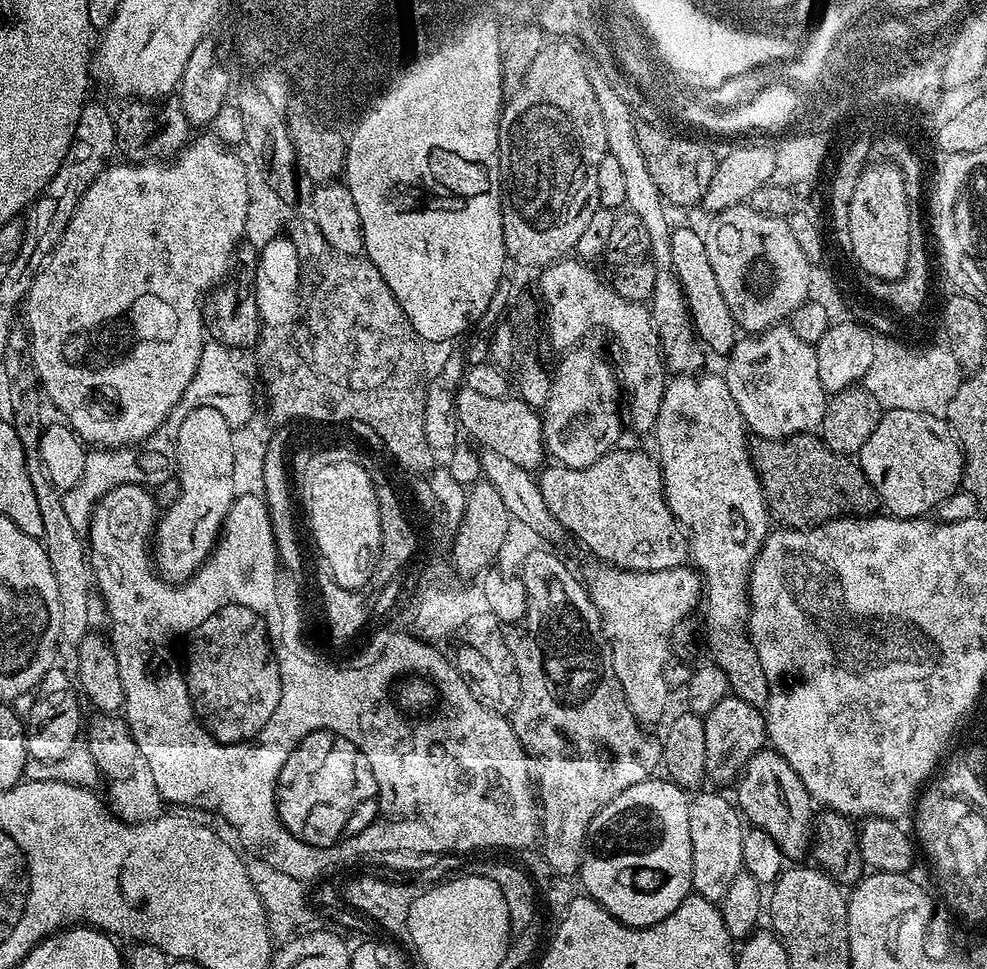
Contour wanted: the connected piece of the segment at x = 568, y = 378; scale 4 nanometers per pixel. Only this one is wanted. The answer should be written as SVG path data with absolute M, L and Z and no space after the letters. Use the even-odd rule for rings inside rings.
M577 346L565 351L556 368L551 373L550 396L542 409L544 428L544 446L549 457L553 456L557 465L565 468L585 468L621 443L620 416L622 420L622 385L618 372L611 363L608 364L592 348Z

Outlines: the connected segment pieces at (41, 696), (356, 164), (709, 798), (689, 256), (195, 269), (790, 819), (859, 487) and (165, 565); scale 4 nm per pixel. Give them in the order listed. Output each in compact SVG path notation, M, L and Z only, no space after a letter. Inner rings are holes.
M54 666L40 679L34 691L31 693L32 705L28 708L28 720L26 716L26 727L24 729L24 745L28 747L28 755L34 760L57 760L62 758L77 743L76 735L81 735L82 720L80 724L80 704L76 701L78 697L77 689L74 687L74 680L71 675L68 676L60 669L60 666Z
M477 19L471 20L471 23L463 27L449 43L444 44L440 52L434 56L429 56L424 59L423 63L416 64L407 72L407 75L399 80L398 84L384 96L383 100L379 100L376 107L371 111L371 115L364 120L360 126L360 131L357 132L354 141L347 141L346 147L348 149L348 156L344 159L344 170L342 173L343 179L346 181L350 194L354 198L354 204L358 206L358 216L362 218L362 232L364 234L364 250L363 255L368 257L370 262L374 262L374 266L378 266L378 274L382 274L382 278L386 278L386 286L390 286L390 290L394 294L394 298L398 298L398 302L402 306L402 310L406 310L406 318L410 318L410 322L414 326L414 330L420 335L421 341L436 344L439 340L452 340L455 336L460 336L472 323L483 321L484 313L488 311L490 306L490 298L494 298L494 294L498 290L500 281L505 279L506 272L504 272L504 264L506 265L506 253L504 250L504 217L499 214L499 209L496 208L496 197L493 191L496 189L497 177L497 151L500 148L500 107L504 100L503 96L503 78L499 69L499 53L496 47L496 37L501 28L501 25L496 20Z
M700 790L688 801L690 810L690 850L692 851L692 892L713 902L724 899L730 882L744 871L742 838L745 821L731 799L716 792Z
M692 228L671 229L670 252L672 254L672 269L675 277L680 281L684 291L684 300L688 304L692 318L692 327L699 337L699 343L709 353L717 352L720 358L727 357L738 339L738 329L734 314L730 314L730 306L722 296L722 289L718 286L718 278L714 278L714 269L710 266L710 254L706 254L706 239Z
M216 134L200 136L180 149L167 162L151 164L133 164L131 162L113 163L93 180L84 193L70 218L66 230L60 235L55 250L34 278L27 296L22 301L24 323L29 340L28 355L30 367L36 372L39 387L46 397L47 403L53 404L61 412L68 427L75 432L85 445L97 449L124 448L127 444L139 444L171 414L174 406L182 398L186 386L190 386L190 378L194 378L194 370L198 370L198 362L202 358L202 350L206 343L204 327L203 303L206 294L213 291L229 275L228 267L232 264L232 251L245 239L244 227L247 224L248 191L250 176L244 173L244 164L226 147L225 142ZM97 392L104 400L113 400L116 404L88 404L92 395Z
M765 750L754 754L735 781L735 803L742 813L743 819L751 827L766 830L774 842L778 842L778 850L789 861L800 862L803 856L807 857L812 842L812 826L814 823L814 801L812 795L802 786L802 778L794 774L794 769L786 758L777 752Z
M803 432L797 436L787 436L784 440L756 438L751 441L750 451L756 477L760 480L764 500L768 503L768 514L777 520L780 528L816 528L841 516L871 516L877 507L878 497L870 486L866 474L852 456L843 456L830 450L819 435Z
M199 408L186 414L178 430L174 476L180 482L181 494L173 505L163 509L154 529L154 568L163 580L169 582L191 580L192 575L212 555L216 541L220 539L224 520L228 516L228 511L232 509L233 500L238 495L238 480L206 480L206 474L210 472L210 454L238 454L238 444L232 441L232 436L234 436L234 429L226 422L224 413L209 408Z

